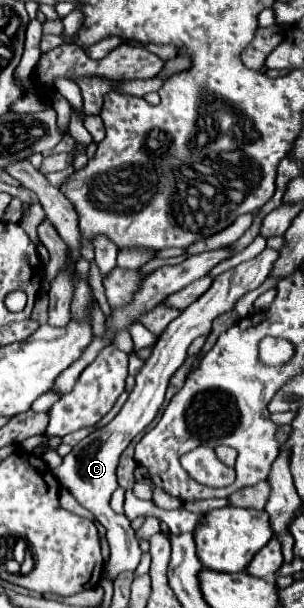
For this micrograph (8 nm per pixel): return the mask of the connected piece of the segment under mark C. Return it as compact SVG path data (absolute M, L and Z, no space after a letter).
M267 247L255 259L245 261L245 263L217 275L213 279L213 285L209 287L209 291L205 291L193 305L189 305L185 311L181 311L181 315L177 319L173 319L171 325L167 325L165 333L161 333L161 337L159 337L159 341L157 341L157 345L153 349L153 355L145 361L145 367L135 377L137 385L135 385L133 393L129 395L129 399L125 401L125 405L121 407L121 411L117 413L117 417L111 423L107 423L105 427L95 429L81 443L77 443L71 449L71 453L63 457L63 463L53 469L53 475L57 477L57 481L63 487L67 487L73 493L73 497L85 509L89 509L97 517L97 521L107 529L107 541L109 541L109 549L111 549L109 563L105 567L105 577L107 579L112 580L123 571L133 573L137 569L139 561L141 561L141 549L139 549L139 543L135 539L135 531L129 525L129 519L125 515L117 515L109 507L109 499L111 499L113 491L119 487L117 485L117 465L119 465L121 453L127 449L129 441L137 433L141 433L153 421L153 417L157 415L157 411L159 411L159 407L163 403L163 397L165 397L167 383L169 383L171 375L185 361L187 349L193 343L193 339L203 335L203 333L209 333L211 331L211 321L217 315L221 315L225 311L231 311L233 303L241 295L245 295L247 291L259 287L267 279L267 275L271 273L277 257L279 257L279 253Z

